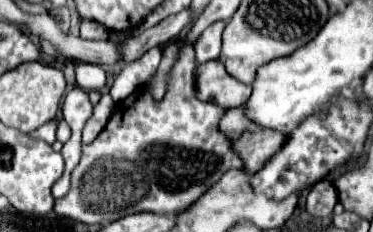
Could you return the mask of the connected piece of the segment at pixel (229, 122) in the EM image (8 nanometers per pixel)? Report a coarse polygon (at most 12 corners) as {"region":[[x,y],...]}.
{"region":[[229,108],[219,130],[233,142],[247,174],[285,142],[283,134]]}

